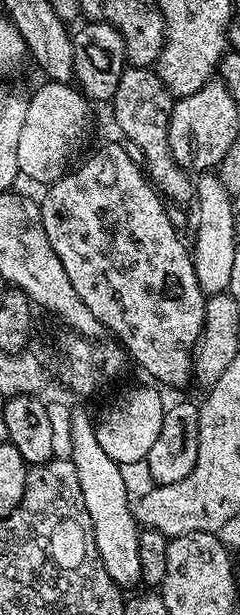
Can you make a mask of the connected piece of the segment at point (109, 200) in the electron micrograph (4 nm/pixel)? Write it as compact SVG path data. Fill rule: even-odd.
M121 143L115 145L106 145L103 149L98 149L78 170L67 172L58 181L51 184L46 194L40 197L40 206L42 208L42 217L44 229L47 232L48 240L52 243L52 248L56 255L60 257L64 270L72 281L73 287L76 287L76 293L84 301L85 306L89 308L96 319L100 321L104 329L112 334L120 342L123 349L126 350L129 360L134 361L150 377L155 377L162 385L186 385L192 381L194 373L194 353L198 341L202 338L202 329L205 326L205 311L207 303L207 294L202 292L200 283L196 279L194 270L194 258L191 250L182 241L178 241L179 230L170 218L171 210L167 202L160 196L158 189L148 180L143 166L137 165L128 159L128 154L124 151Z

